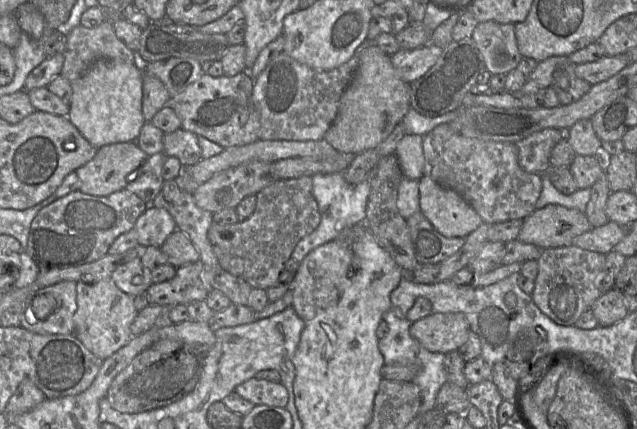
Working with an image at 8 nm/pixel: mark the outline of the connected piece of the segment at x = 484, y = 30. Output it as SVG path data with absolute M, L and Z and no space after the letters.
M479 22L471 38L484 59L486 70L492 74L507 74L523 59L512 23Z

